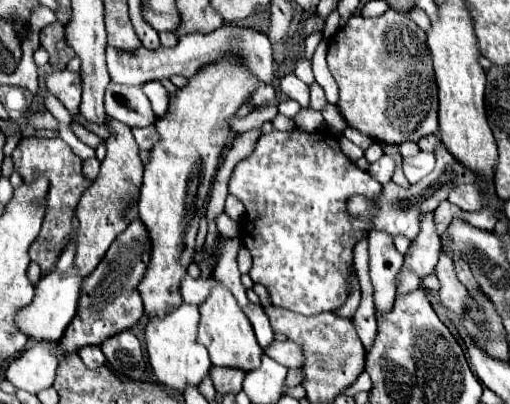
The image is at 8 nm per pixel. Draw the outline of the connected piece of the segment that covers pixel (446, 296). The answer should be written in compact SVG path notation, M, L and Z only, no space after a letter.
M440 252L440 258L438 258L438 264L434 268L438 280L440 280L440 300L442 304L456 312L456 314L462 314L466 308L464 308L464 298L468 296L468 290L462 286L462 282L456 278L454 274L454 264L450 260L450 256L446 256L444 252Z

